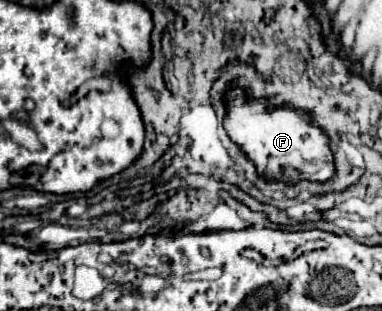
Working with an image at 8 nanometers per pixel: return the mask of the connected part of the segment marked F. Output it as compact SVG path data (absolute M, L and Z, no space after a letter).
M232 87L222 97L226 107L224 129L228 137L254 163L260 177L266 181L284 181L298 185L300 181L326 183L334 177L334 155L330 137L324 129L312 123L312 115L294 107L272 107L264 97L248 97L242 87Z

